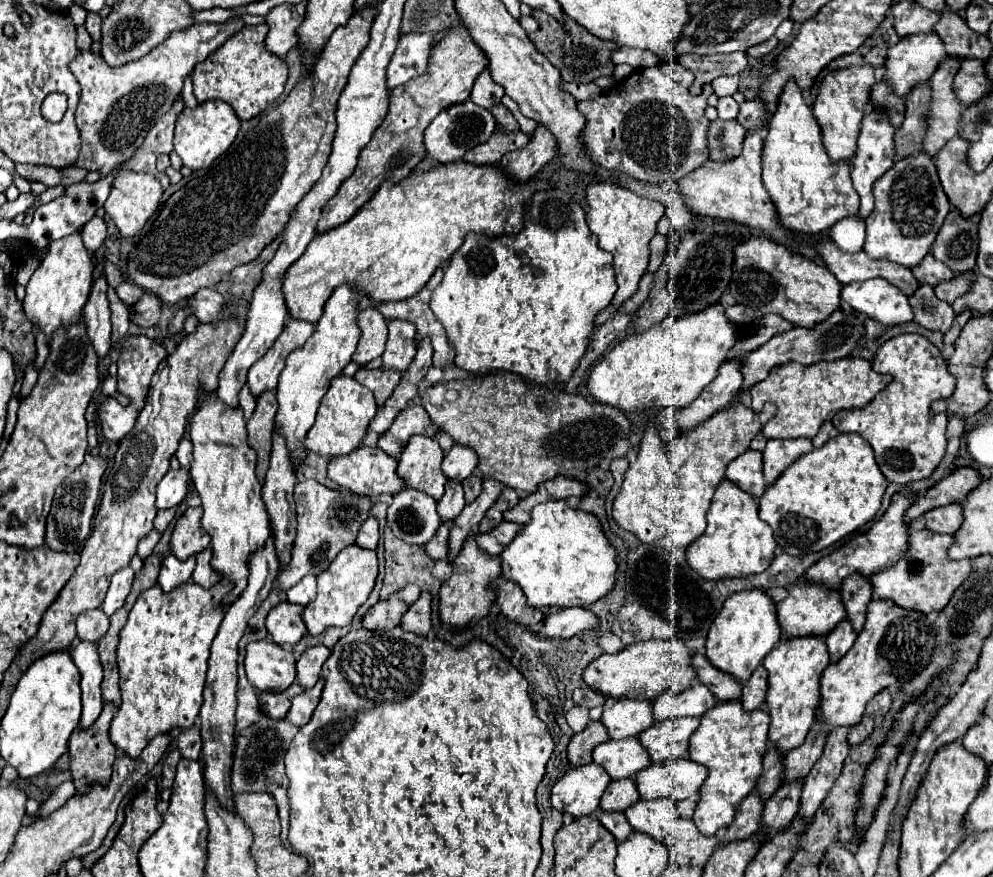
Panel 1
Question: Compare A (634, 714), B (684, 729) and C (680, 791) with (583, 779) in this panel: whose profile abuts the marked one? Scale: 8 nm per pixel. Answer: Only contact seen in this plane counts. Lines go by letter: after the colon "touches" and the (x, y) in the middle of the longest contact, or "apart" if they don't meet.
A: apart
B: apart
C: apart

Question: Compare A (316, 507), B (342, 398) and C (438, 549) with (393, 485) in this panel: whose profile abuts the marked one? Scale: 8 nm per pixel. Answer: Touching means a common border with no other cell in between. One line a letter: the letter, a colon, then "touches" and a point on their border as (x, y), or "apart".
A: touches (356, 493)
B: touches (345, 454)
C: apart

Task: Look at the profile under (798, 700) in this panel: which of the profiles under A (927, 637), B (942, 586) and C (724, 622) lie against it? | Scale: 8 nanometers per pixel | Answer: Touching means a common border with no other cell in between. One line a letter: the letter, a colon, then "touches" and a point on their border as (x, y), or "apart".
A: touches (819, 689)
B: apart
C: touches (770, 650)

